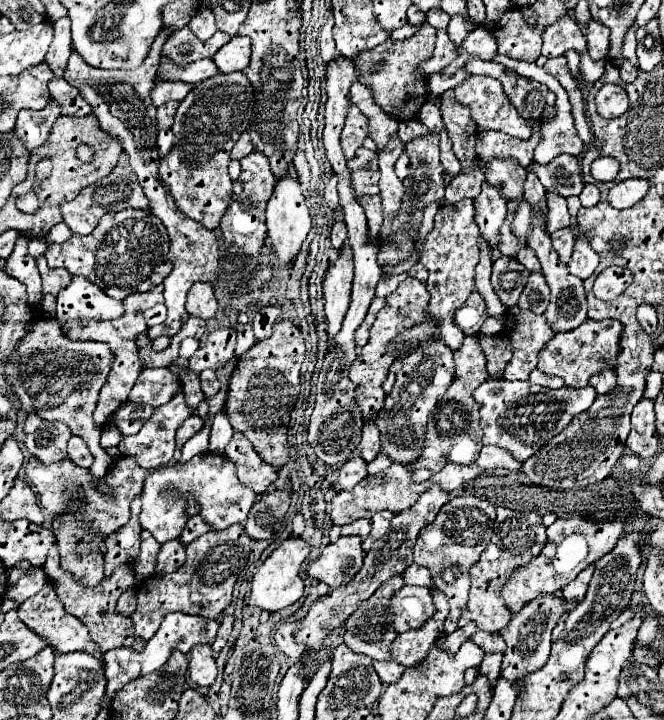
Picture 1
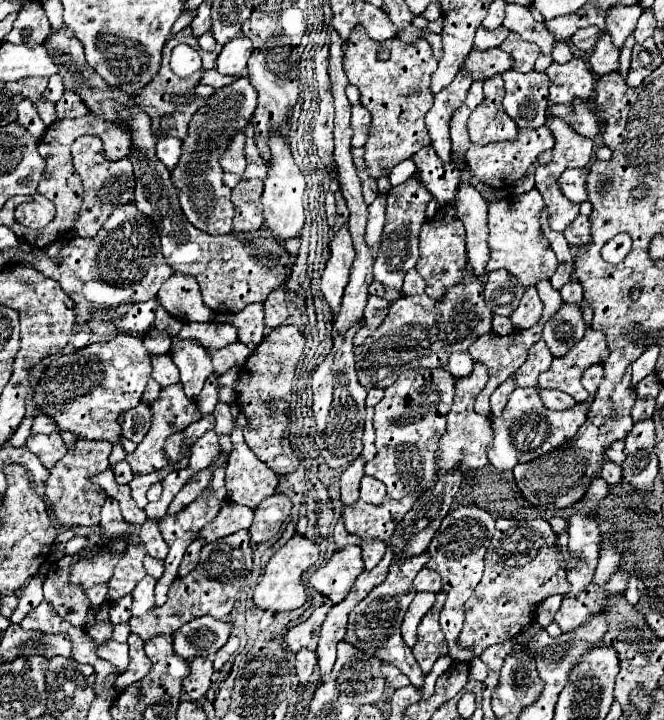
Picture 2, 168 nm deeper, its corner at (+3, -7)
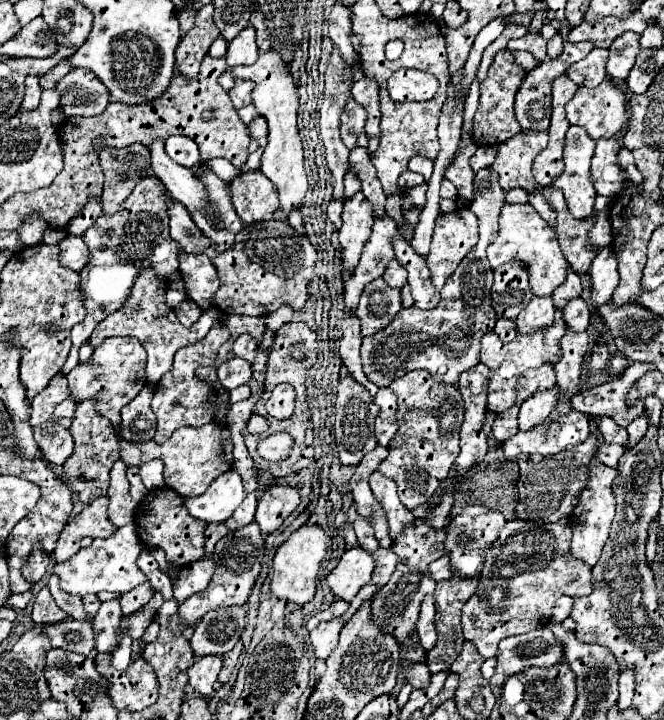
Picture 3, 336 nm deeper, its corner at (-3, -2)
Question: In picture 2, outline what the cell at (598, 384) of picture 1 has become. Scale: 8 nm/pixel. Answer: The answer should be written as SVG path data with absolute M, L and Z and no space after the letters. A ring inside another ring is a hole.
M592 364L590 368L584 370L584 374L582 374L582 384L584 384L584 388L590 392L590 396L596 394L596 388L598 388L602 376L604 376L602 364Z

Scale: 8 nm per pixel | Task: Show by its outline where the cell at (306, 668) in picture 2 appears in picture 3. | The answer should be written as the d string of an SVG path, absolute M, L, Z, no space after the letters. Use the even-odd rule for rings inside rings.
M332 619L328 623L320 623L314 631L310 631L310 643L314 647L314 655L320 661L326 661L328 655L338 645L338 633L342 629L340 619Z

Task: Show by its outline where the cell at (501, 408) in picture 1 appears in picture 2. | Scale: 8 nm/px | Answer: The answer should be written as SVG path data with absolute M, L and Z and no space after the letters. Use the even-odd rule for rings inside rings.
M516 388L500 420L496 420L494 416L490 418L494 428L494 440L488 446L490 464L498 470L512 470L518 462L530 462L546 452L560 448L562 444L566 444L576 436L578 428L586 422L586 412L588 412L586 402L578 402L574 408L562 412L548 410L534 388Z

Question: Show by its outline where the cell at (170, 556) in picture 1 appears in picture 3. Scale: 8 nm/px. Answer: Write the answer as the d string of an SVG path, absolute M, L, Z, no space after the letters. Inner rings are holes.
M210 523L210 525L206 527L206 557L212 555L214 543L216 543L220 537L224 537L226 531L228 531L228 529L224 527L224 523Z

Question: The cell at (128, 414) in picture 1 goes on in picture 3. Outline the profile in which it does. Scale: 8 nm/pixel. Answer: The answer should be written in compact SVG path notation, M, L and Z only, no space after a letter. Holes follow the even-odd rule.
M146 383L140 395L122 407L122 429L120 435L130 441L150 441L156 433L156 417L150 409L154 385Z

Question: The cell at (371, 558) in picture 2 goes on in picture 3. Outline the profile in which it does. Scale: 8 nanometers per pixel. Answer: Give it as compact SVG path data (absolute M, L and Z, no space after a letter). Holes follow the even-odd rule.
M378 547L374 553L374 561L376 561L376 569L372 573L372 583L376 583L378 587L386 585L394 567L396 567L396 555L394 551L388 547Z

